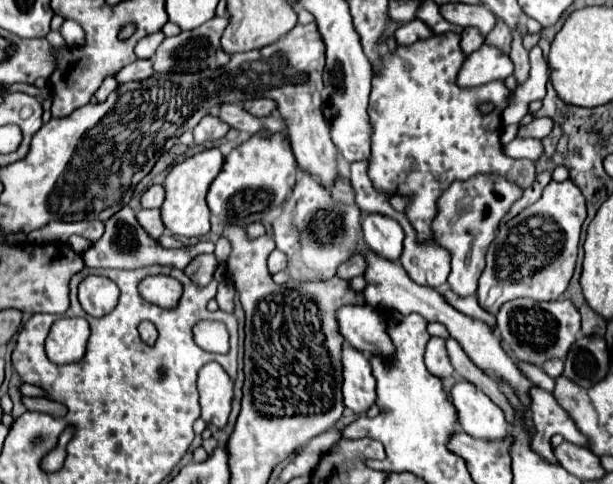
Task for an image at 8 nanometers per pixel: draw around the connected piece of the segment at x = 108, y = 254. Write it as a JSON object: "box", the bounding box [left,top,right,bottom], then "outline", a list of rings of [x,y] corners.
{"box":[83,207,215,270],"outline":[[[123,207],[111,219],[107,219],[103,237],[83,253],[83,263],[85,263],[85,267],[115,267],[115,269],[135,269],[135,267],[161,263],[161,265],[171,265],[171,267],[175,265],[184,270],[193,257],[197,257],[199,254],[210,254],[214,250],[215,245],[210,241],[200,242],[193,247],[183,247],[183,249],[161,249],[155,243],[155,239],[151,239],[143,231],[143,227],[139,227],[133,209]]]}

